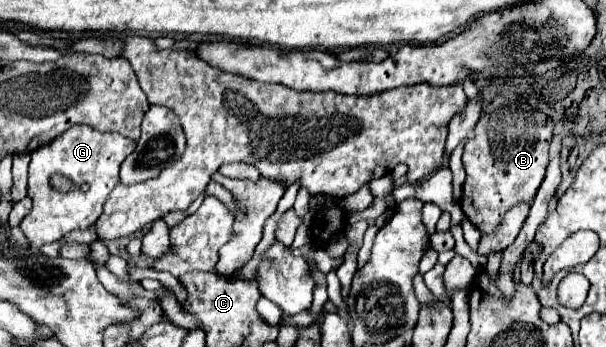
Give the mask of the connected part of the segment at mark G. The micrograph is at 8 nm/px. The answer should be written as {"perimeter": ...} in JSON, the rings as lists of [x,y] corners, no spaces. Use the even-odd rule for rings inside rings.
{"perimeter":[[[74,125],[50,145],[36,149],[32,153],[30,171],[28,171],[28,197],[32,199],[32,211],[22,219],[20,229],[26,233],[32,247],[42,247],[44,243],[60,241],[74,229],[88,229],[102,215],[102,207],[106,197],[110,197],[114,185],[118,185],[118,171],[122,161],[136,149],[136,143],[118,135],[118,133],[102,133],[90,129],[86,125]],[[62,173],[74,181],[76,187],[88,183],[90,189],[82,193],[74,189],[70,193],[54,191],[48,183],[50,175]]]}

